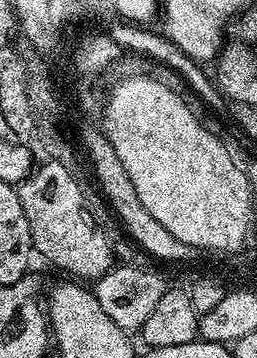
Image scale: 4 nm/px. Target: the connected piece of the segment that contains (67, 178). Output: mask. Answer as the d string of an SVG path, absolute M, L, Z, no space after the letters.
M45 162L32 168L31 174L17 186L21 211L29 219L31 243L38 256L40 253L72 278L98 279L113 268L111 245L104 230L85 211L85 189L79 186L77 177L60 163Z

